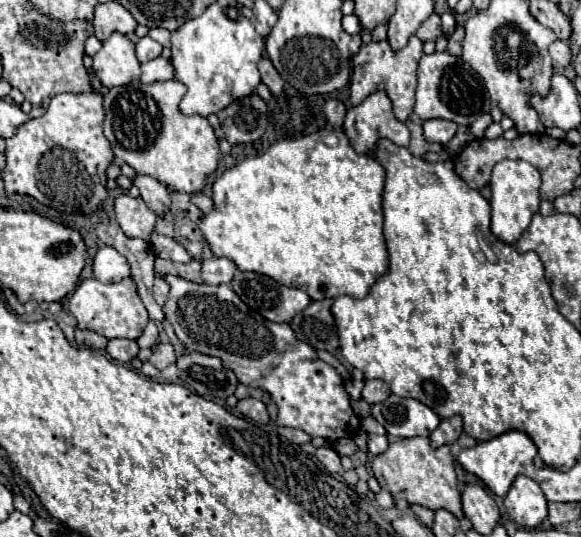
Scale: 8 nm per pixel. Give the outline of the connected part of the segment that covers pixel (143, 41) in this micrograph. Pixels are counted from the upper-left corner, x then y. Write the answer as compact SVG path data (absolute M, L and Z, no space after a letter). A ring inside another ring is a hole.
M144 36L138 40L136 44L136 58L140 62L148 62L148 60L154 60L162 54L162 44L158 44L156 40L152 40L150 36Z

